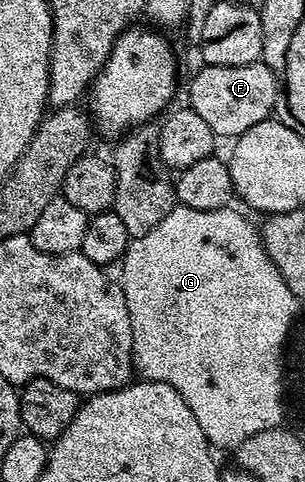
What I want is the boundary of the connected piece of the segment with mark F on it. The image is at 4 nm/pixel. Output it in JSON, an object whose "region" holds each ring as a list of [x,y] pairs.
{"region":[[[267,63],[250,66],[214,66],[201,67],[201,72],[192,80],[188,88],[187,103],[214,130],[217,137],[235,138],[242,135],[250,126],[269,119],[273,115],[278,85],[276,73]]]}

